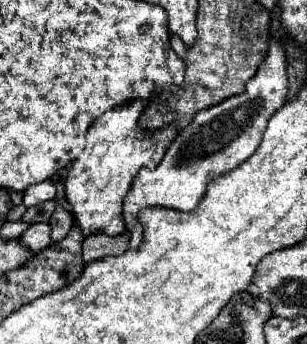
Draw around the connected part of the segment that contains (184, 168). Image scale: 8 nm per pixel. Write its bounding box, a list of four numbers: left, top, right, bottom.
[123,38,287,248]

